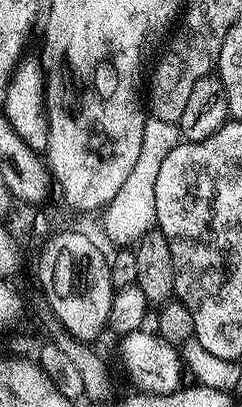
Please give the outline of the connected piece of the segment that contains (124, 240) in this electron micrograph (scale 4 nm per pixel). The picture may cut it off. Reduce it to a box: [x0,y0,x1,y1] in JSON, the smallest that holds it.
[103,117,181,249]

